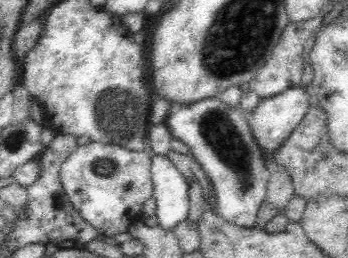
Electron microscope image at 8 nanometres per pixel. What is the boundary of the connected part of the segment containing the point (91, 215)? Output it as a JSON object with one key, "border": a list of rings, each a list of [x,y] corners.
{"border":[[[93,141],[77,146],[63,161],[61,185],[81,217],[97,228],[99,237],[111,237],[138,221],[141,206],[152,197],[151,166],[152,160],[144,150],[129,151]]]}

